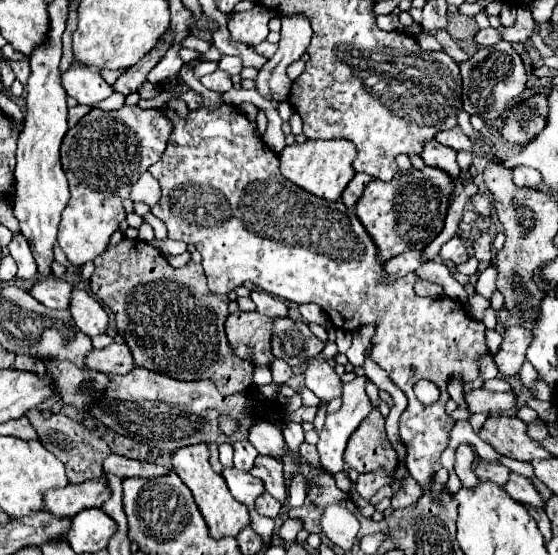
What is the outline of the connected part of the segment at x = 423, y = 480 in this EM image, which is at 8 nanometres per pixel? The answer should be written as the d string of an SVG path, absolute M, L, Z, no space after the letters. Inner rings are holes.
M222 106L218 110L200 108L190 112L188 120L180 120L172 110L166 112L174 120L174 130L162 158L148 170L162 186L162 198L156 206L152 206L152 214L166 224L168 238L180 238L196 246L204 258L208 288L214 294L228 294L236 286L250 280L264 292L280 296L288 302L318 304L340 330L354 332L372 324L376 332L372 336L372 348L368 356L380 368L384 368L390 380L408 396L408 408L400 418L400 438L408 450L408 472L424 490L432 490L436 462L448 448L450 430L456 424L456 420L444 410L446 402L450 400L446 386L452 378L462 378L462 382L468 384L480 376L480 358L490 354L486 346L486 326L468 316L464 304L458 300L416 296L414 284L418 282L418 276L414 272L396 280L380 280L386 278L384 262L378 260L378 248L362 226L354 208L348 210L342 200L330 202L318 198L284 180L280 174L278 156L254 134L256 124L240 114L234 106ZM422 378L436 382L442 390L440 400L430 406L418 402L414 394L414 384Z

